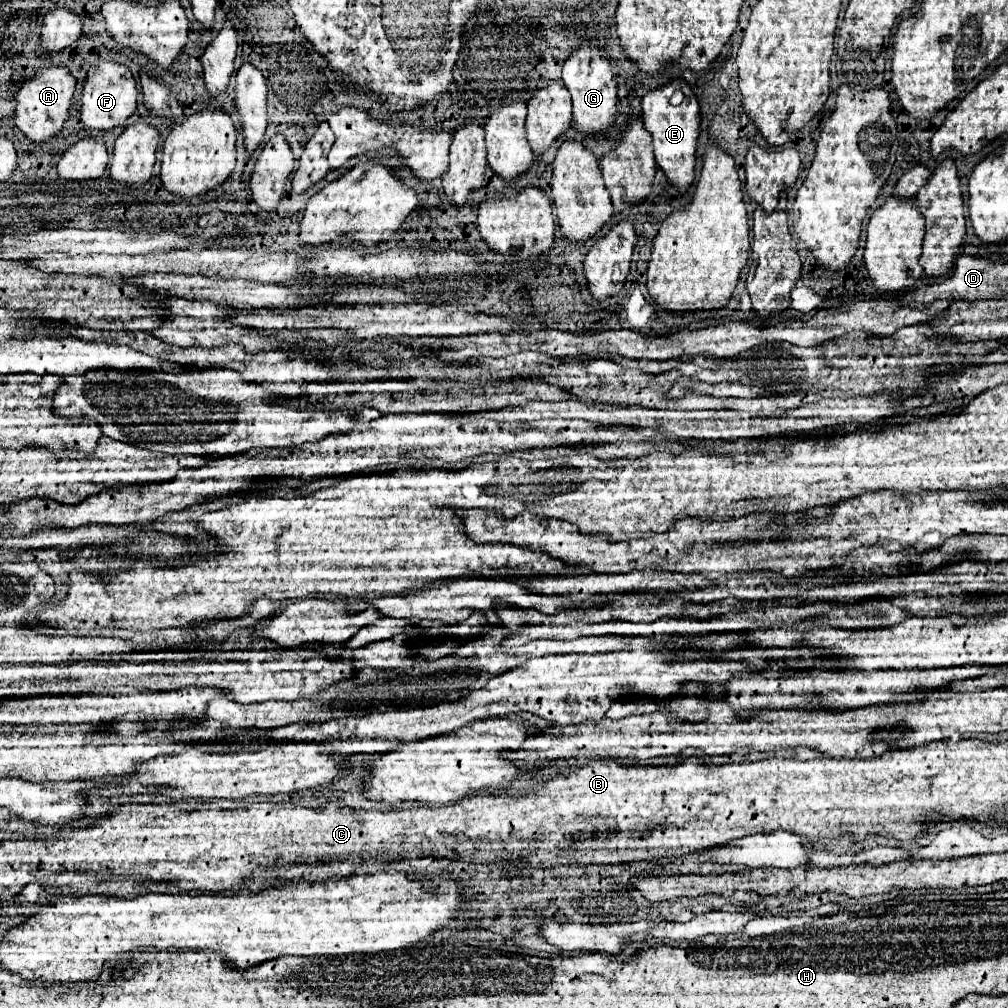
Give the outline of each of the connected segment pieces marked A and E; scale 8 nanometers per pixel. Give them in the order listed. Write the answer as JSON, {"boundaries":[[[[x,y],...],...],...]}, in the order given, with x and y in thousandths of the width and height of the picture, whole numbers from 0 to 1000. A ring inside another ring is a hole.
{"boundaries":[[[[43,59],[41,72],[21,82],[15,94],[15,100],[17,100],[15,122],[27,134],[27,138],[31,138],[33,142],[45,142],[63,130],[63,124],[70,114],[70,98],[74,92],[74,84],[76,84],[74,76],[68,74],[64,66],[55,66],[51,59]]],[[[672,80],[660,84],[656,88],[644,90],[638,96],[636,116],[638,116],[640,128],[648,136],[648,152],[650,152],[650,160],[652,160],[654,168],[660,172],[664,182],[676,193],[680,193],[689,180],[689,158],[691,158],[689,150],[691,150],[691,138],[693,138],[693,102],[688,92],[682,92],[678,102],[674,106],[668,106],[664,102],[664,98],[670,92],[670,88],[674,88]]]]}

